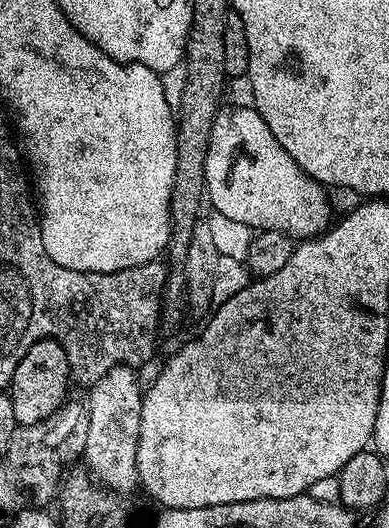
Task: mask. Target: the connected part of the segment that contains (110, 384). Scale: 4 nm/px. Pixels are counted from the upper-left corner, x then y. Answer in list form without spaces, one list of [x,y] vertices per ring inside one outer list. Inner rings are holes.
[[[117,365],[112,371],[105,373],[101,380],[89,390],[88,408],[88,443],[84,454],[84,465],[95,481],[115,493],[130,494],[132,489],[138,489],[138,468],[136,467],[136,451],[140,443],[140,411],[142,410],[143,386],[138,386],[138,377],[133,368],[128,365]]]

